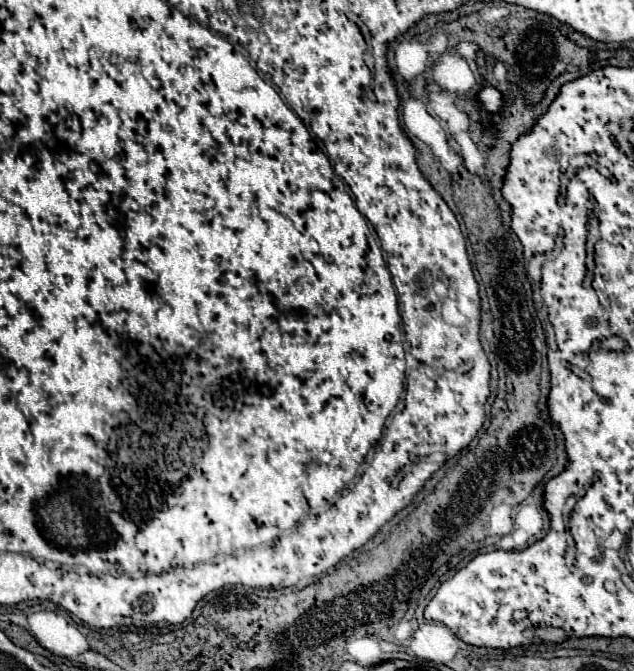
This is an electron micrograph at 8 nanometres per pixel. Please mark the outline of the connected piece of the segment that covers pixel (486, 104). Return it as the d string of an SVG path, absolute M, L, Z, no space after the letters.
M483 84L483 86L479 88L475 100L479 102L479 106L481 106L489 116L499 114L499 112L503 110L503 106L505 106L503 94L501 94L495 86L491 86L491 84Z

